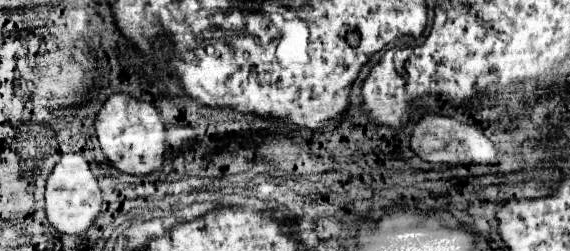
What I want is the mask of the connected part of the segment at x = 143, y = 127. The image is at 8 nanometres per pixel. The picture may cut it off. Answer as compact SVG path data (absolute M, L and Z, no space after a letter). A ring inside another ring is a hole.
M119 92L106 99L102 108L95 116L95 134L101 144L101 150L105 158L123 174L133 176L148 175L162 166L166 139L166 128L161 122L161 114L155 110L155 106L141 105L134 108L134 98L129 94ZM148 165L148 169L143 169Z

